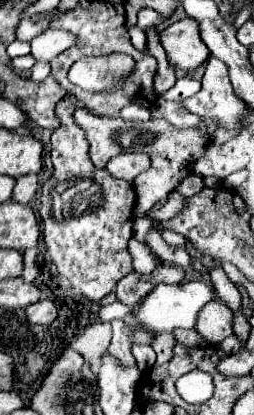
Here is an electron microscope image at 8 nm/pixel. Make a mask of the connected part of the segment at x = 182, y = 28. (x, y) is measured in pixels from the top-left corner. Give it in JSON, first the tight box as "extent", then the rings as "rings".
{"extent":[159,17,209,71],"rings":[[[191,17],[165,27],[159,33],[159,39],[167,51],[169,63],[183,71],[197,69],[209,57],[209,49],[199,35],[199,23],[195,23]]]}

